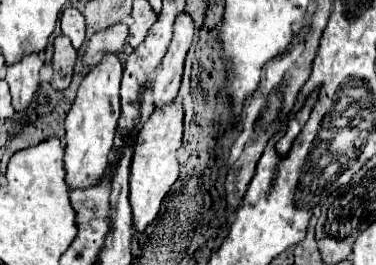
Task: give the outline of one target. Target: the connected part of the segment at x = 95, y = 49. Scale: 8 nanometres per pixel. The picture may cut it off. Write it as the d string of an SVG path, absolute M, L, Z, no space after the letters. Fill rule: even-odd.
M124 23L112 25L112 27L102 29L102 31L96 31L88 41L88 49L82 55L82 63L92 69L96 63L100 63L100 59L106 53L110 53L110 51L120 53L124 49L126 37L128 37L128 27Z

